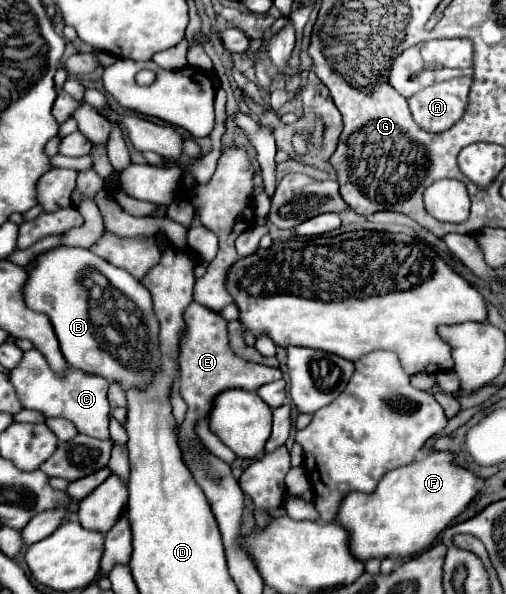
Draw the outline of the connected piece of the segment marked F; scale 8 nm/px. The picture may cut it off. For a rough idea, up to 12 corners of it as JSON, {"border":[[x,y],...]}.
{"border":[[431,453],[347,493],[335,519],[369,559],[425,551],[481,479]]}

